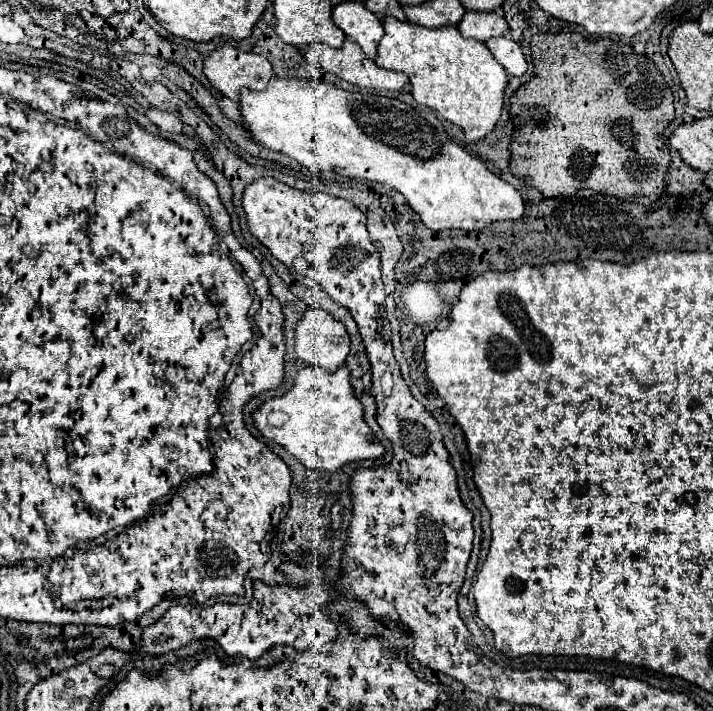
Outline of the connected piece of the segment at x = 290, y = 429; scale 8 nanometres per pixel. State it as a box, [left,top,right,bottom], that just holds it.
[253,365,385,473]

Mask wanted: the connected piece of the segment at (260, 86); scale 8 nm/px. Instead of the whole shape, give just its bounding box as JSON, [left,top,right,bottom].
[203,45,279,101]

